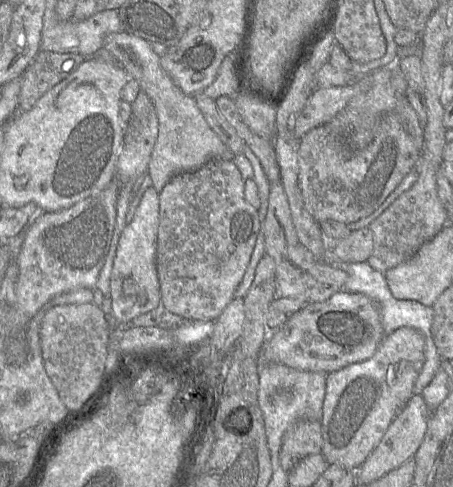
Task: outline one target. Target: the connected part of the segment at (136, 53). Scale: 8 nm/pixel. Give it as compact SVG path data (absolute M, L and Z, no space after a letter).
M125 31L112 33L104 39L104 49L117 59L129 78L139 82L153 102L158 118L158 135L148 166L152 186L159 192L177 174L193 172L213 158L233 160L235 154L213 131L197 106L194 96L182 92L162 68L160 59L151 44Z

